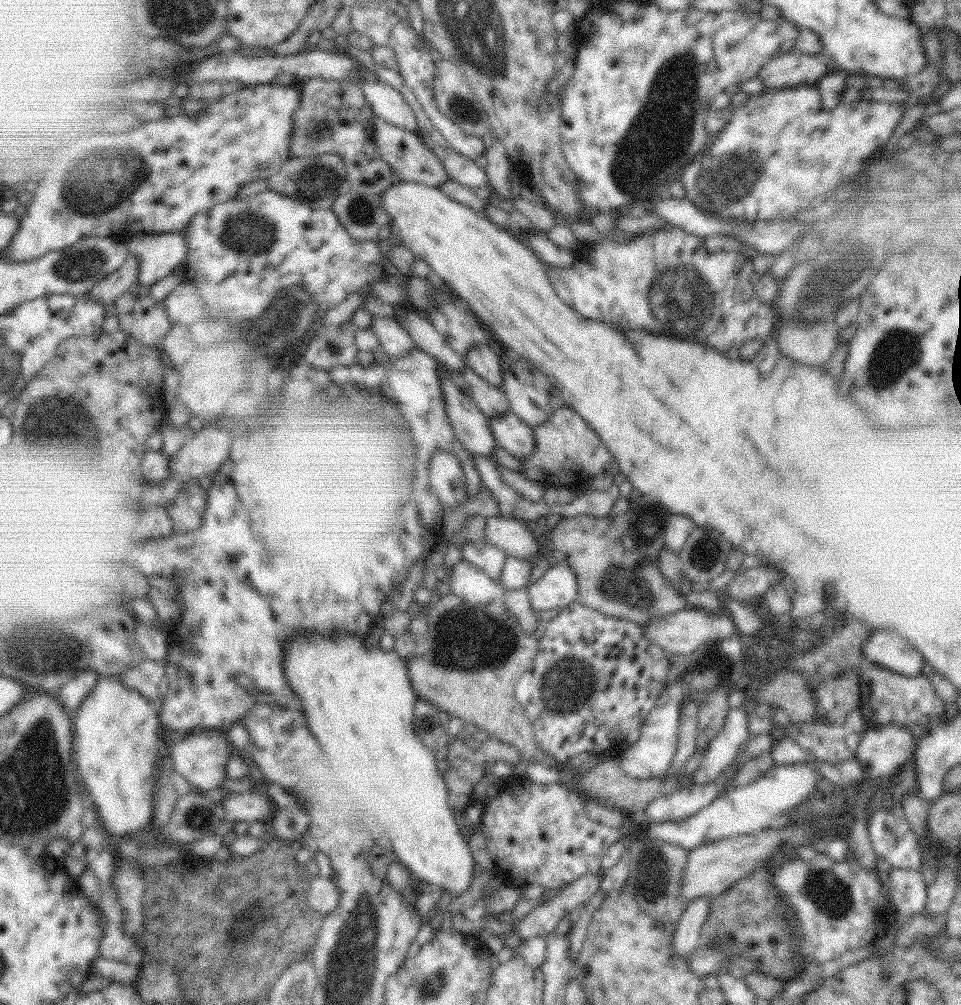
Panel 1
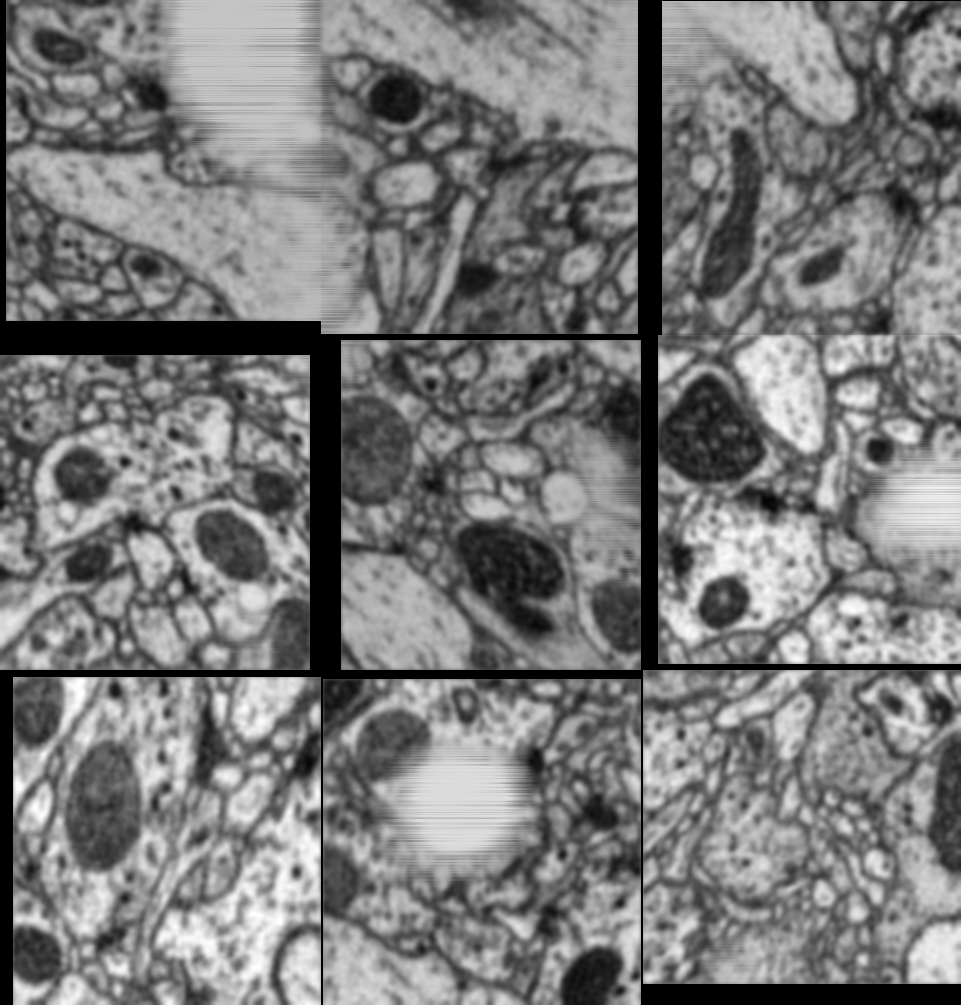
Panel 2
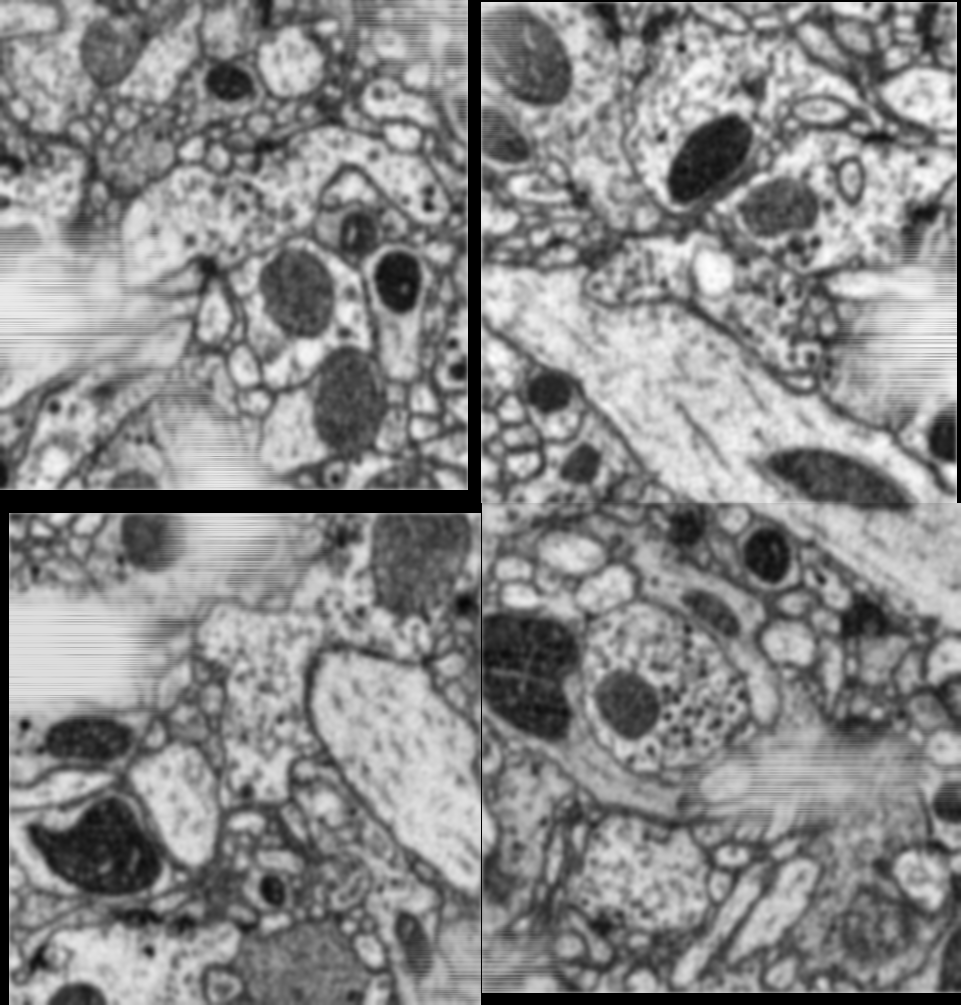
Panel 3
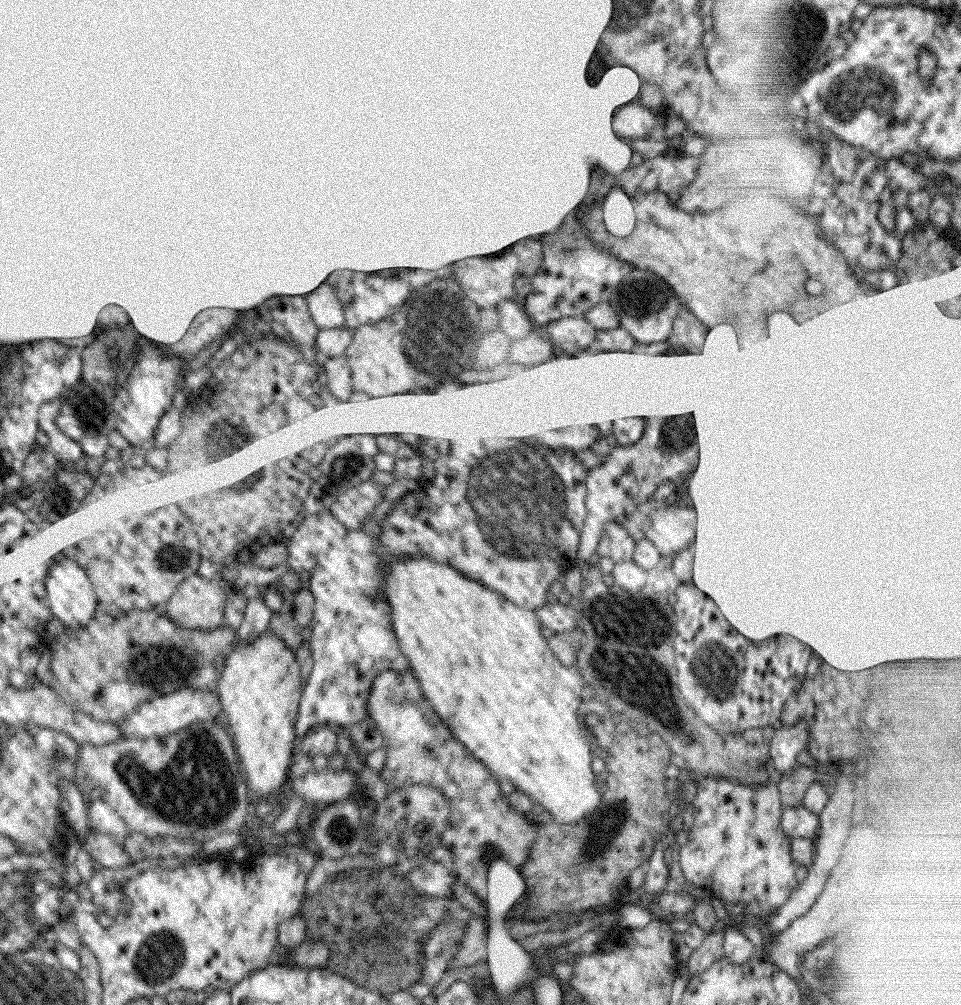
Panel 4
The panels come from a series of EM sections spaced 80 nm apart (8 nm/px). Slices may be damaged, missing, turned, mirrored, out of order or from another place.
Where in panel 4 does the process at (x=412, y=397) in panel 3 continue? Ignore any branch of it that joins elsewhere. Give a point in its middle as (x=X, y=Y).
(x=513, y=322)

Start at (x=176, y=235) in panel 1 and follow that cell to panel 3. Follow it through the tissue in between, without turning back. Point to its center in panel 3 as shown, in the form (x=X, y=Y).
(x=215, y=318)

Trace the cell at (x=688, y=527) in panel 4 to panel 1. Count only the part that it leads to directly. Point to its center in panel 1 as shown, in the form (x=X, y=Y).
(x=514, y=538)

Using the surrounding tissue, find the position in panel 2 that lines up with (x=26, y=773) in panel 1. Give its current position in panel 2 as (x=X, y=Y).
(x=702, y=425)

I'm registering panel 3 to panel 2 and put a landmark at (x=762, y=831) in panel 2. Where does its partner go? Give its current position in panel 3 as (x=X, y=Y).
(x=761, y=984)

